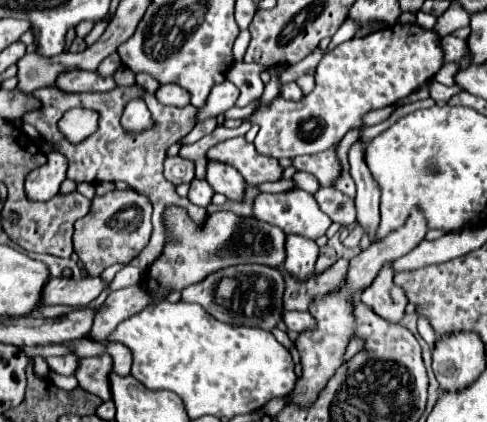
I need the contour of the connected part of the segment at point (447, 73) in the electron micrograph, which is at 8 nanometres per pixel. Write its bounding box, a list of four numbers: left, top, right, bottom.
[434,62,458,86]

